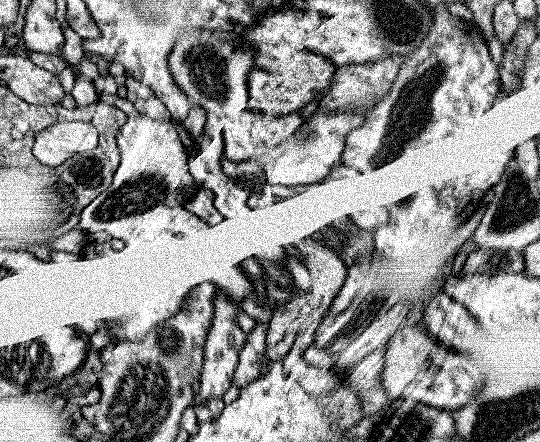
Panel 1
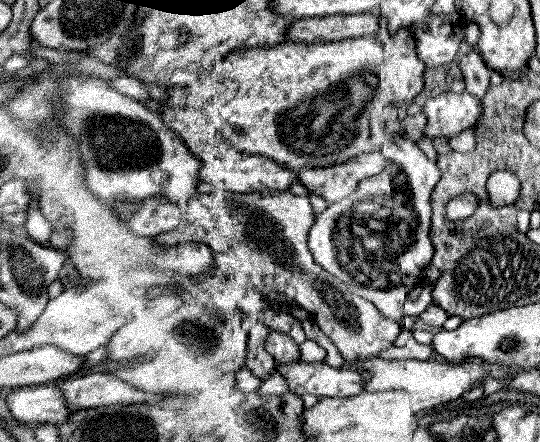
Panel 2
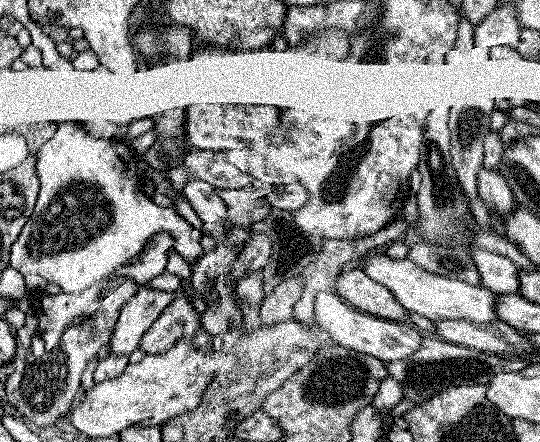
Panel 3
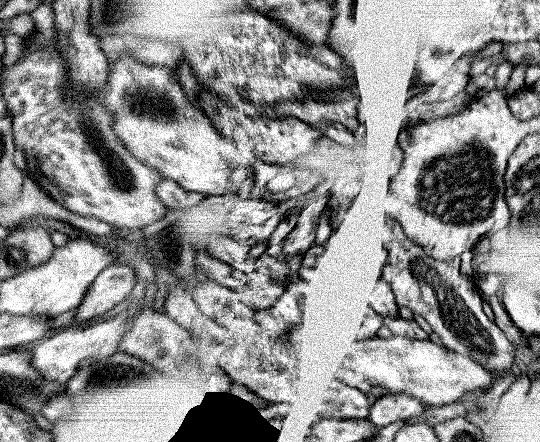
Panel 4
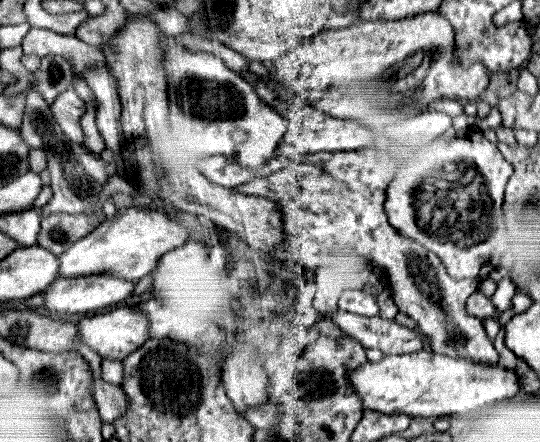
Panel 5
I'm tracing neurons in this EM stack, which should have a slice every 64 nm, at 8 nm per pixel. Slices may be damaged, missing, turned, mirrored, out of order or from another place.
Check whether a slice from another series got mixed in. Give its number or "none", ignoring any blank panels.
none

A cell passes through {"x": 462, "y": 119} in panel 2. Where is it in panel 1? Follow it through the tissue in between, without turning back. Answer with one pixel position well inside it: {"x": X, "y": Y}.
{"x": 35, "y": 85}

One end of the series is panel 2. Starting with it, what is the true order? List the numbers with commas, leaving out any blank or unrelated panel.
2, 5, 4, 3, 1

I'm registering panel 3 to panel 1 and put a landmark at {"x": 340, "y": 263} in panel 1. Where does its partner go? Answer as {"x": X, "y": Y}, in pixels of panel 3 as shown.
{"x": 244, "y": 226}

